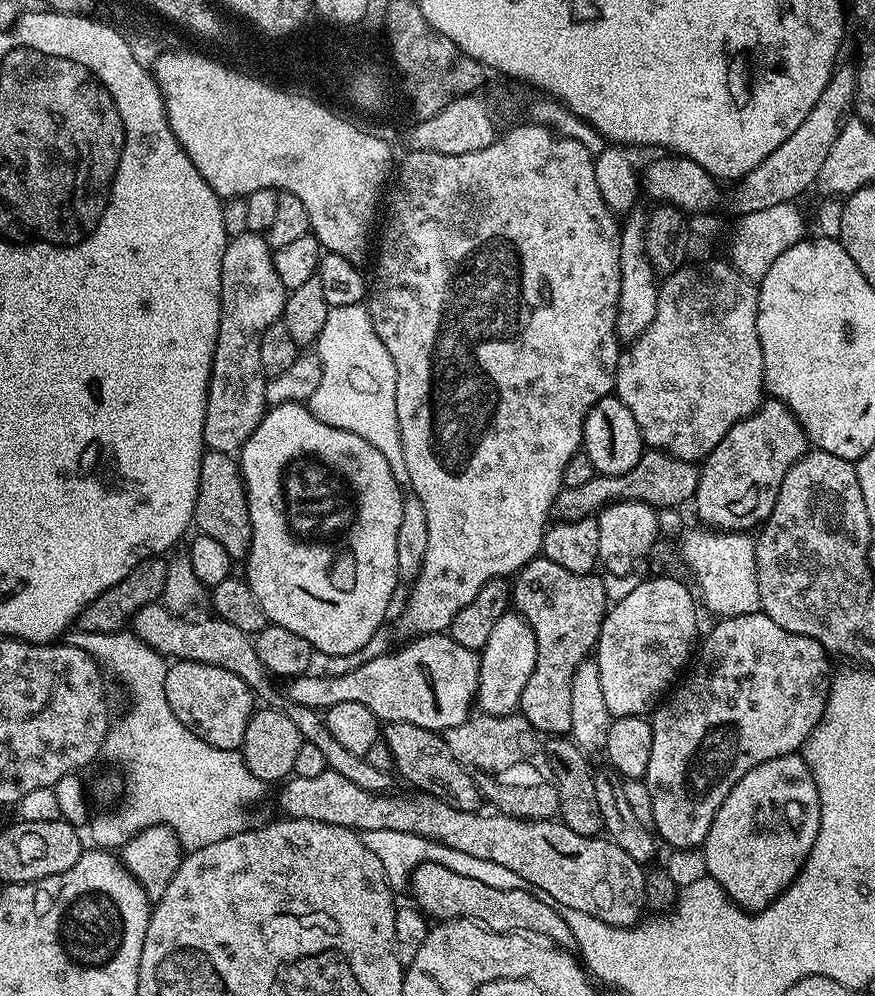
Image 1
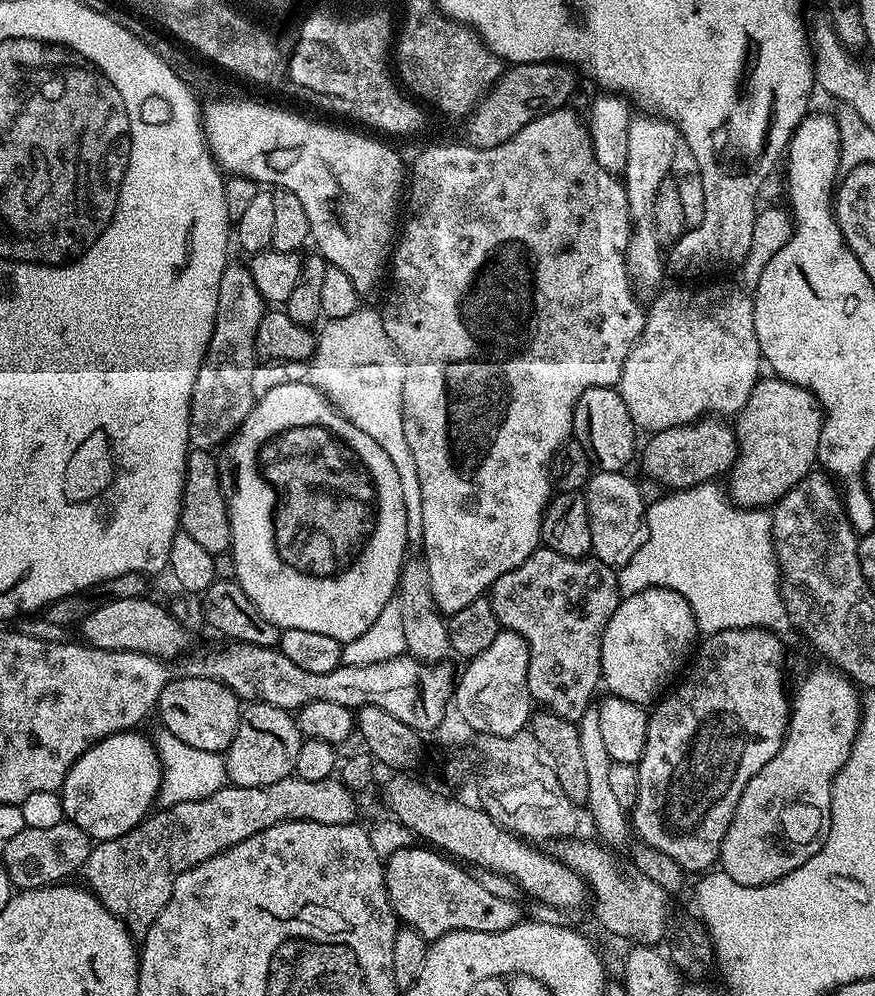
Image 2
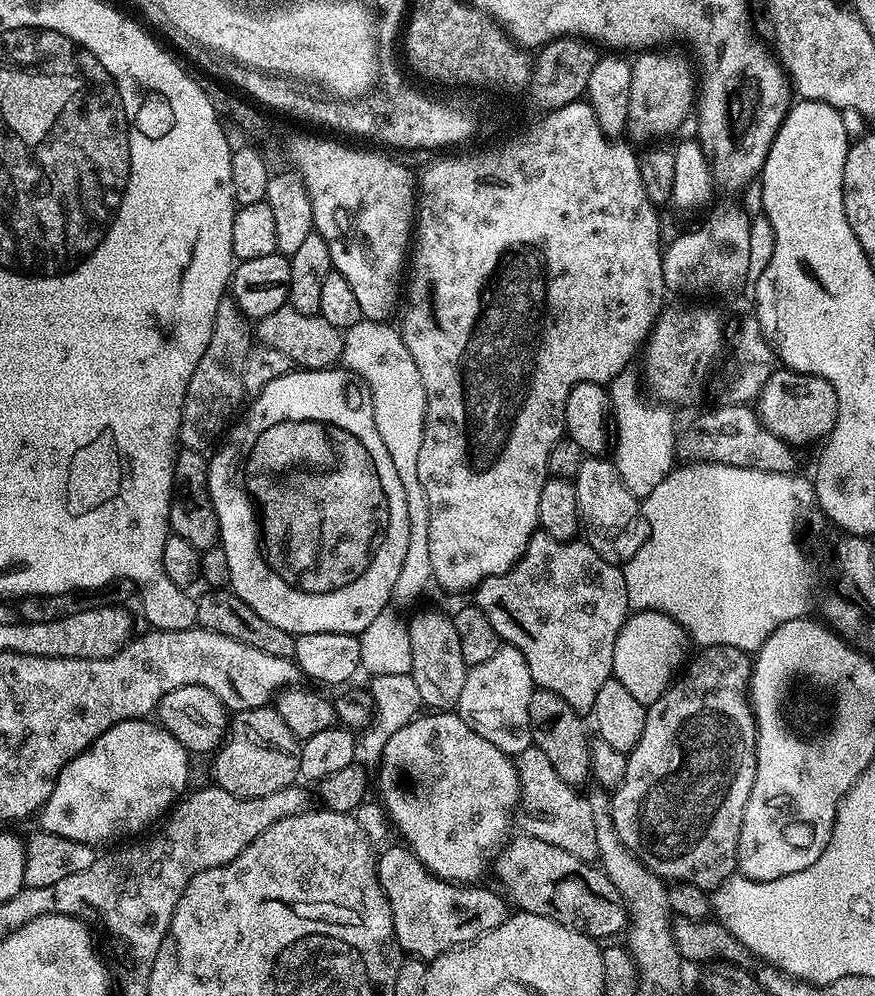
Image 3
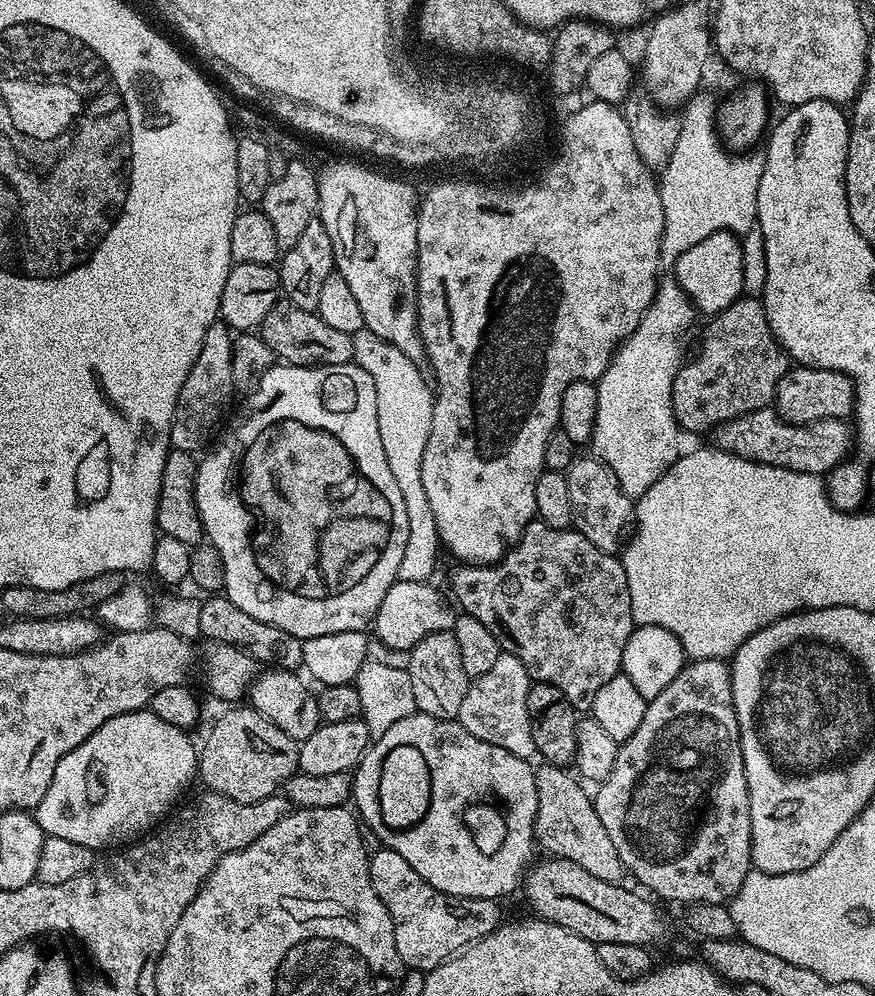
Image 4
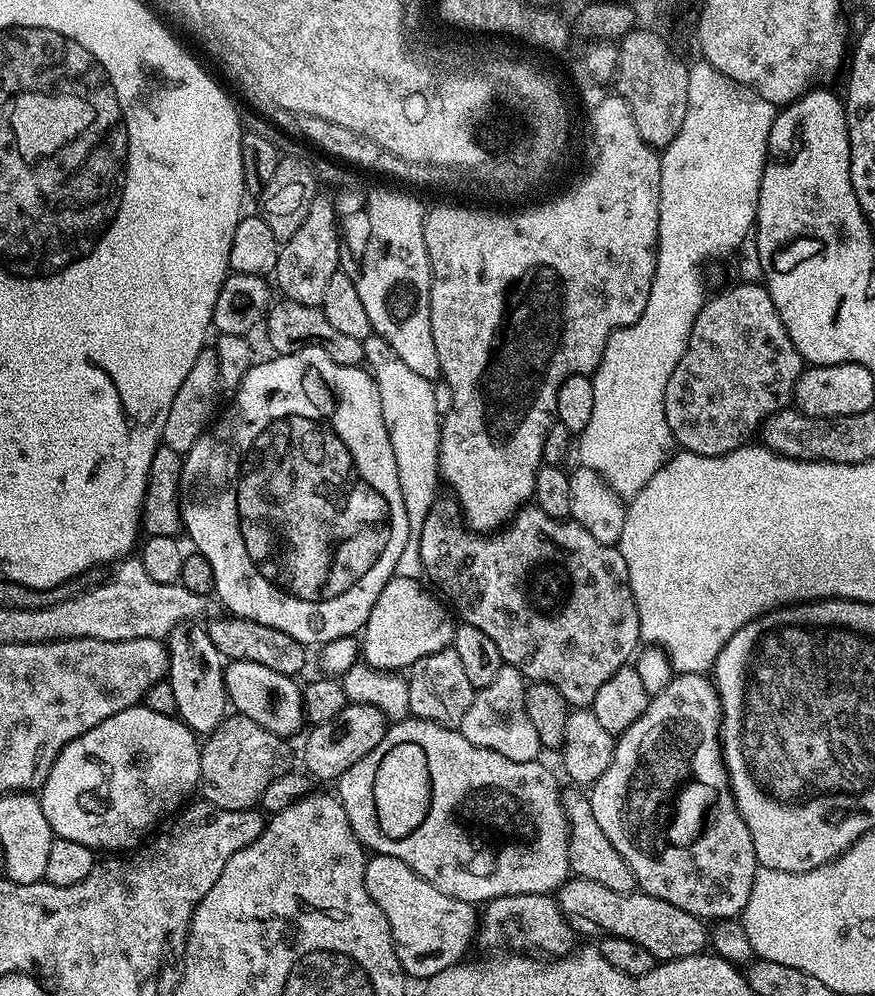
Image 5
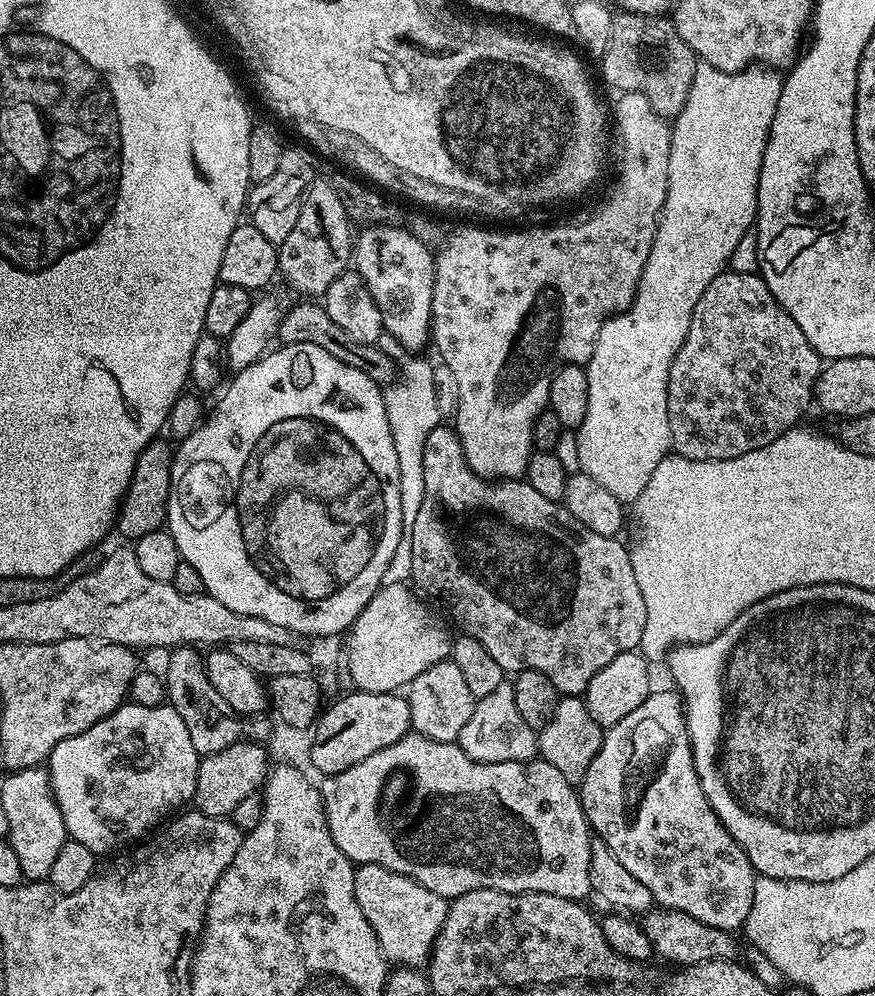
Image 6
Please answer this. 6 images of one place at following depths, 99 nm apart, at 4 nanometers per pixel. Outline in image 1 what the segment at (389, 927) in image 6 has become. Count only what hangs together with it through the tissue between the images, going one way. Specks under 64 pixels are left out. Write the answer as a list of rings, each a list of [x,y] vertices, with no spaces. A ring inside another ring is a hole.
[[[424,862],[412,871],[410,893],[415,907],[425,916],[442,920],[477,920],[479,924],[489,928],[491,932],[515,932],[531,934],[543,938],[555,947],[565,950],[576,948],[576,939],[566,922],[563,911],[555,903],[549,902],[543,895],[517,886],[510,890],[494,890],[494,886],[486,886],[486,882],[478,882],[478,878],[466,878],[466,874],[454,874],[441,864]]]

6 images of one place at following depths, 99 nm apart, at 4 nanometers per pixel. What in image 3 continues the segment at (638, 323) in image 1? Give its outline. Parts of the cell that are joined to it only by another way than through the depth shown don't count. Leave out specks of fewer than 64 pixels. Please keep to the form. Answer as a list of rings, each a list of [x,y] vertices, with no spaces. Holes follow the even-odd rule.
[[[644,50],[639,53],[640,56],[637,60],[633,59],[631,61],[632,66],[632,73],[630,74],[630,110],[628,111],[628,126],[626,129],[627,135],[630,137],[633,136],[636,140],[656,140],[652,142],[660,142],[663,136],[672,136],[675,134],[676,131],[679,130],[680,127],[683,126],[684,123],[688,120],[688,115],[693,115],[694,112],[694,105],[697,103],[698,100],[698,84],[697,81],[694,79],[694,68],[691,63],[690,65],[687,64],[686,61],[682,60],[678,56],[662,56],[658,50]]]

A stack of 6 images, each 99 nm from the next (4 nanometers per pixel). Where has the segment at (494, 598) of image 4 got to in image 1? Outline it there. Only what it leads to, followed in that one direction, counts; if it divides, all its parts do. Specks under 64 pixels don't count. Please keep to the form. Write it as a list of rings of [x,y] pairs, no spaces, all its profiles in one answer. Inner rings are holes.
[[[541,554],[515,573],[514,583],[510,588],[510,604],[528,623],[530,630],[534,630],[536,639],[534,674],[530,674],[530,679],[526,682],[526,690],[522,690],[519,715],[526,717],[533,730],[545,737],[568,734],[570,733],[570,686],[574,683],[574,670],[578,670],[580,663],[589,655],[590,642],[600,639],[604,615],[608,613],[610,607],[604,581],[599,575],[590,572],[573,574],[570,570],[557,566],[555,562],[550,562]]]

